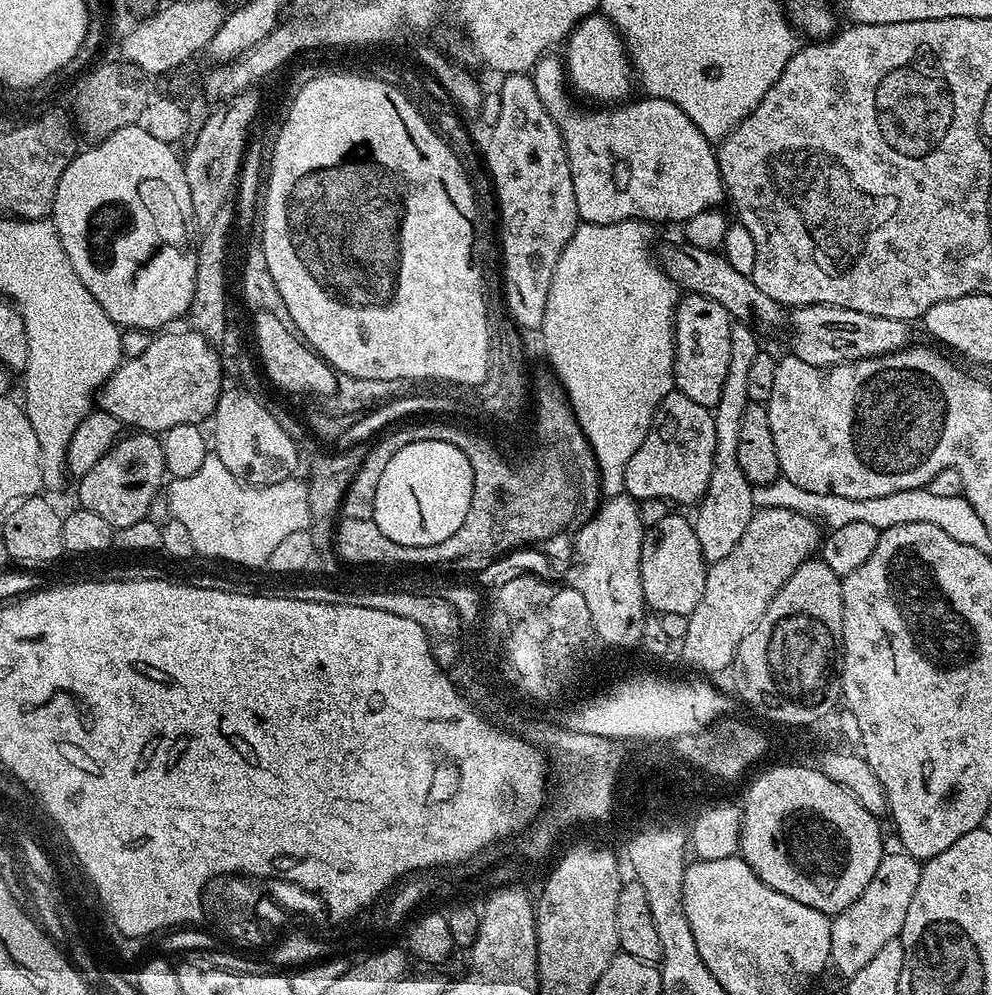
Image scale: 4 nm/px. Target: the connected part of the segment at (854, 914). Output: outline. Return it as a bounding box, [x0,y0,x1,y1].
[830,850,922,978]

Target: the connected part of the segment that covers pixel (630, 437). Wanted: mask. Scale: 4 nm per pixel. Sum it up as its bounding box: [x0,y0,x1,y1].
[542,220,678,497]

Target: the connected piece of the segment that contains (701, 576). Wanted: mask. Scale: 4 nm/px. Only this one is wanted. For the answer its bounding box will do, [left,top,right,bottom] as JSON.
[640,514,708,616]

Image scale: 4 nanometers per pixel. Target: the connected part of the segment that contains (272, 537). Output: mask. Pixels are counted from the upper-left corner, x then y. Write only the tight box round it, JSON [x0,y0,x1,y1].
[166,454,312,570]

